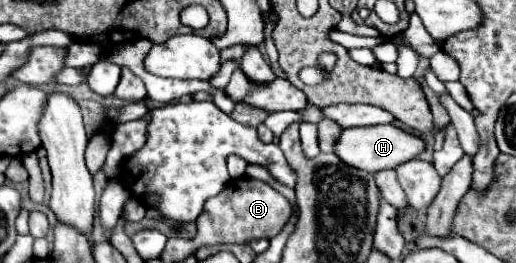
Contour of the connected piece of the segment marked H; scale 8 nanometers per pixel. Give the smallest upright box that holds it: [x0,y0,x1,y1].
[335,126,425,174]

